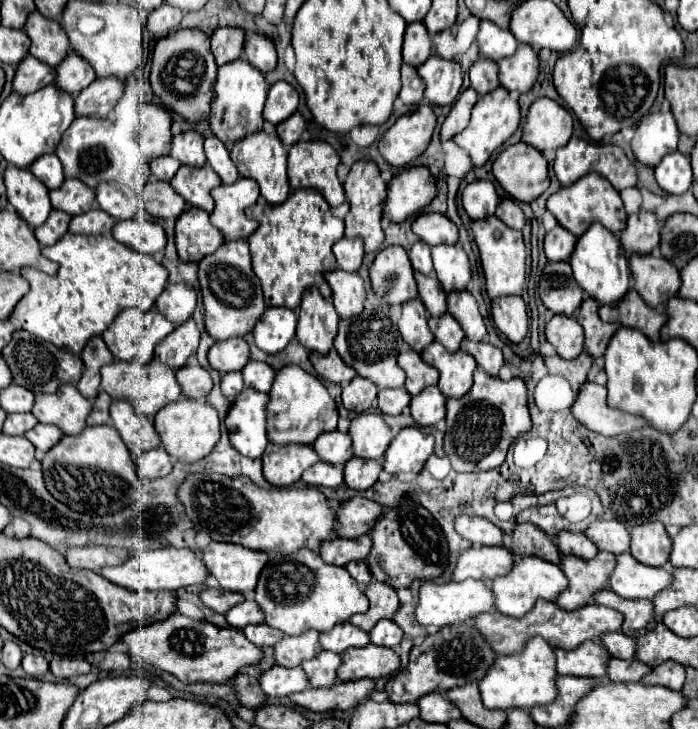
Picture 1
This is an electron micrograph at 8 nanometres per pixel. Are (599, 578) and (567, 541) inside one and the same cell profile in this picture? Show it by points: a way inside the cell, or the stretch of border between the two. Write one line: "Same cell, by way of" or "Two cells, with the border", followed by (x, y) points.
Two cells, with the border (562, 556), (573, 555), (585, 560), (590, 560), (591, 558), (594, 558), (600, 551)

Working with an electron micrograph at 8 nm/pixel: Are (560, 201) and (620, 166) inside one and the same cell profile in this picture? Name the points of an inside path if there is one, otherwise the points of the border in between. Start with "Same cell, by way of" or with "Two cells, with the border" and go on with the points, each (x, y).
Two cells, with the border (562, 187), (574, 184), (579, 178), (587, 174), (597, 173), (604, 176), (620, 191)

